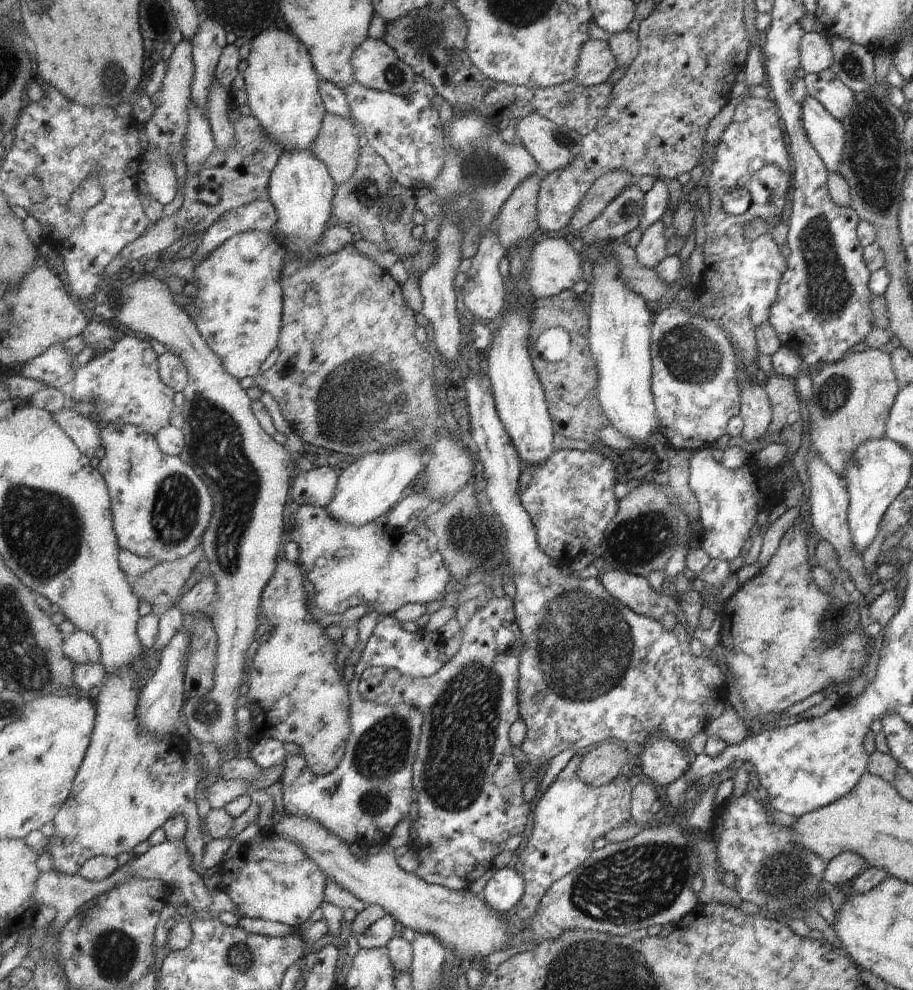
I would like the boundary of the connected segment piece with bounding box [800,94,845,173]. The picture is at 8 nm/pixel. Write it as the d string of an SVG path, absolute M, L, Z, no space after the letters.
M807 94L800 111L803 130L827 172L839 173L840 156L845 144L840 121L834 119L819 102Z

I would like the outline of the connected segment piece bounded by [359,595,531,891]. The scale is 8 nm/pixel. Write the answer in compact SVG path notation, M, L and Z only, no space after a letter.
M509 596L503 598L492 597L482 609L476 611L471 620L465 624L459 634L460 648L454 657L449 660L437 674L430 677L406 677L400 675L399 670L387 667L371 667L361 675L359 682L361 694L366 699L377 704L398 705L405 703L416 707L424 714L424 725L421 733L421 746L419 746L419 756L417 756L417 766L414 768L414 788L417 792L416 801L418 803L418 821L416 825L416 836L419 837L419 866L415 874L432 885L443 885L454 891L464 891L469 889L473 882L483 878L489 870L493 869L493 858L501 854L505 849L504 844L511 836L523 836L527 833L527 824L531 818L531 806L529 800L523 798L524 776L520 771L519 764L513 758L513 744L509 740L509 730L511 726L520 718L520 658L524 652L524 634L522 633L516 606Z

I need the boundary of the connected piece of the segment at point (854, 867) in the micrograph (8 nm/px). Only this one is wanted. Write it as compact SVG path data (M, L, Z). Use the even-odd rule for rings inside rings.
M845 851L825 862L823 880L837 886L857 876L866 867L865 859L857 853Z

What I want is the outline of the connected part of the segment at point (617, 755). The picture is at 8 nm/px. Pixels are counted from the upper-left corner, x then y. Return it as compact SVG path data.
M615 740L593 747L580 764L580 777L591 786L600 787L613 782L627 772L627 750Z

